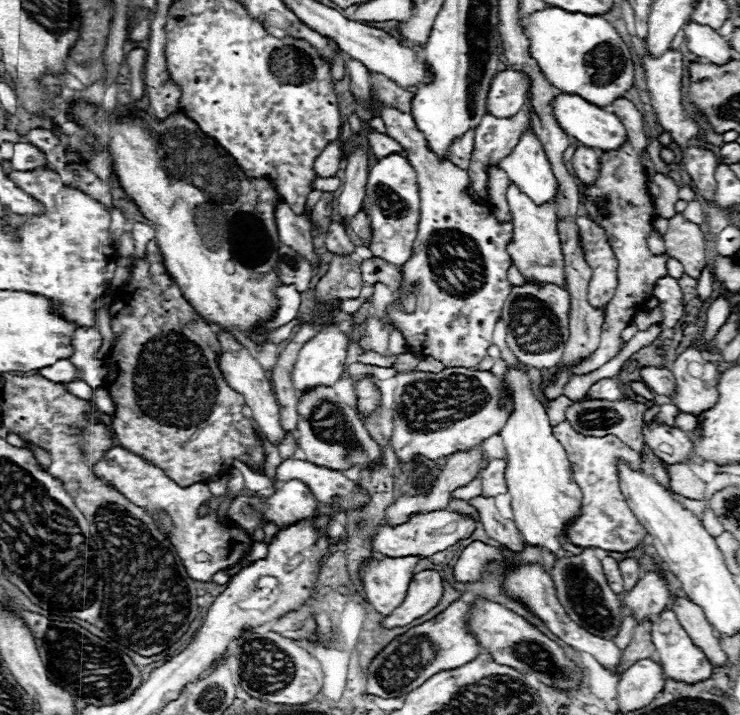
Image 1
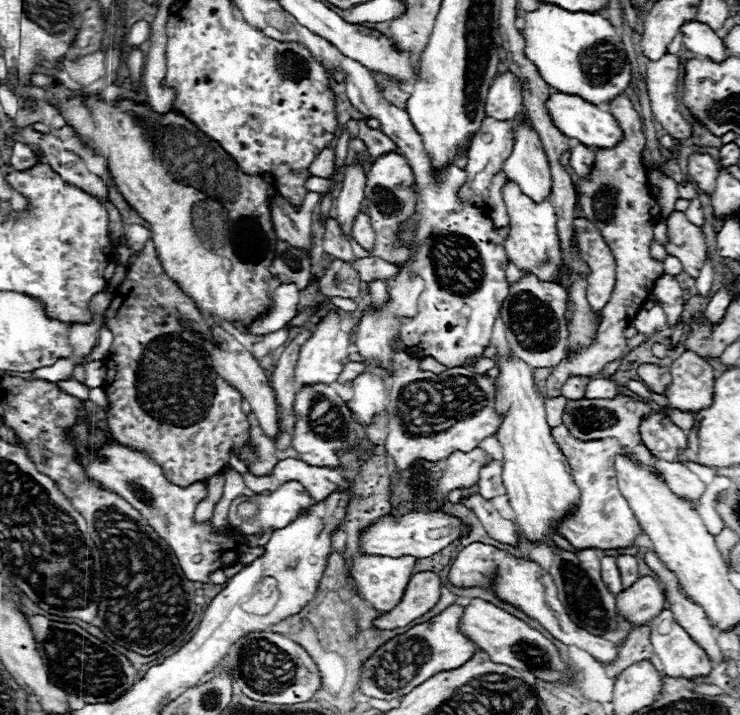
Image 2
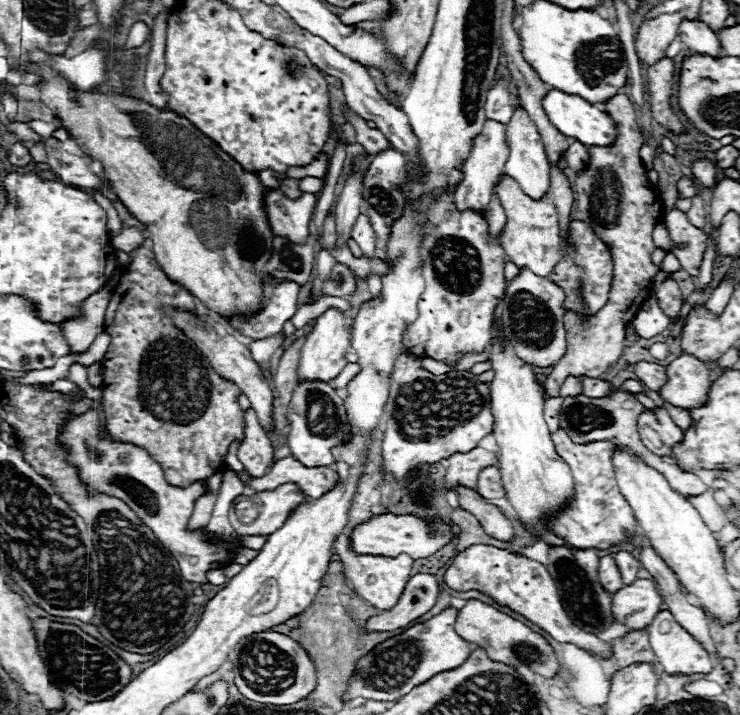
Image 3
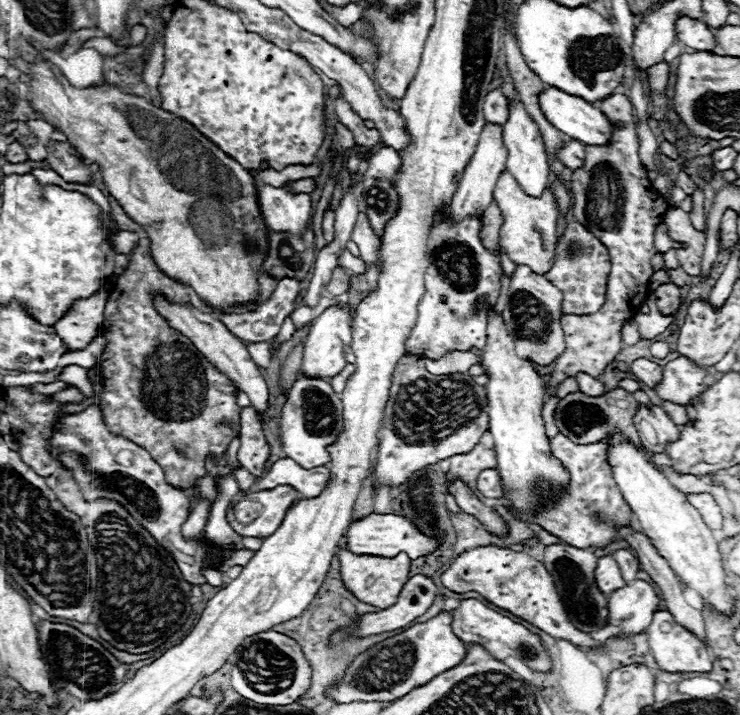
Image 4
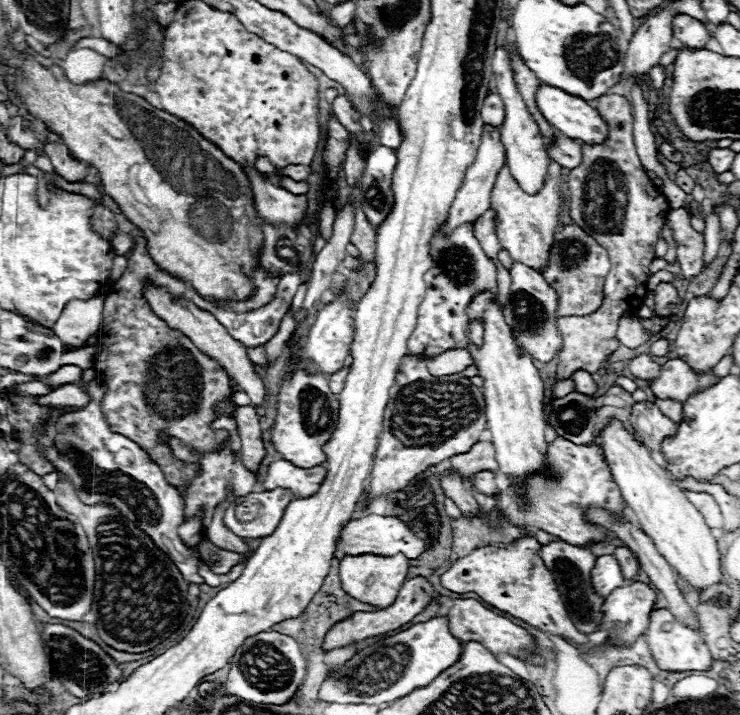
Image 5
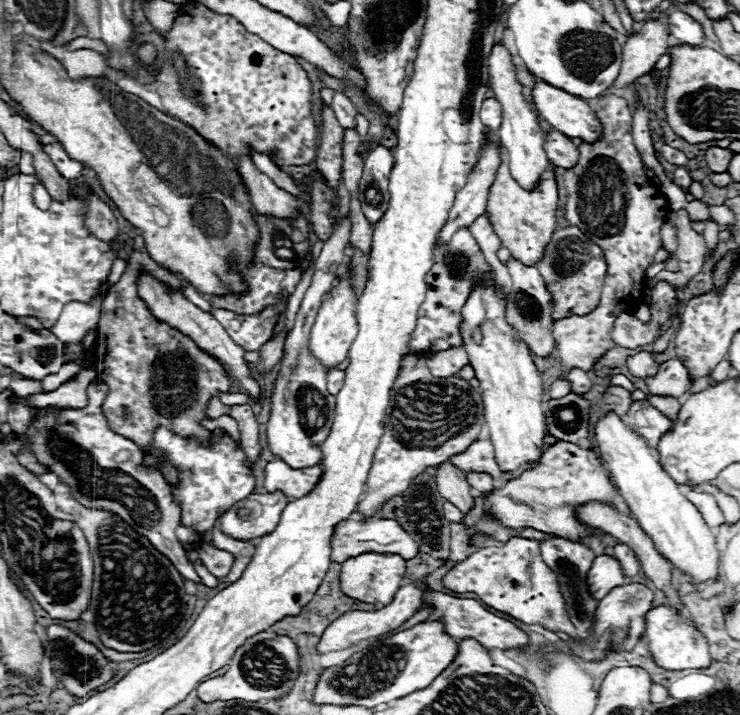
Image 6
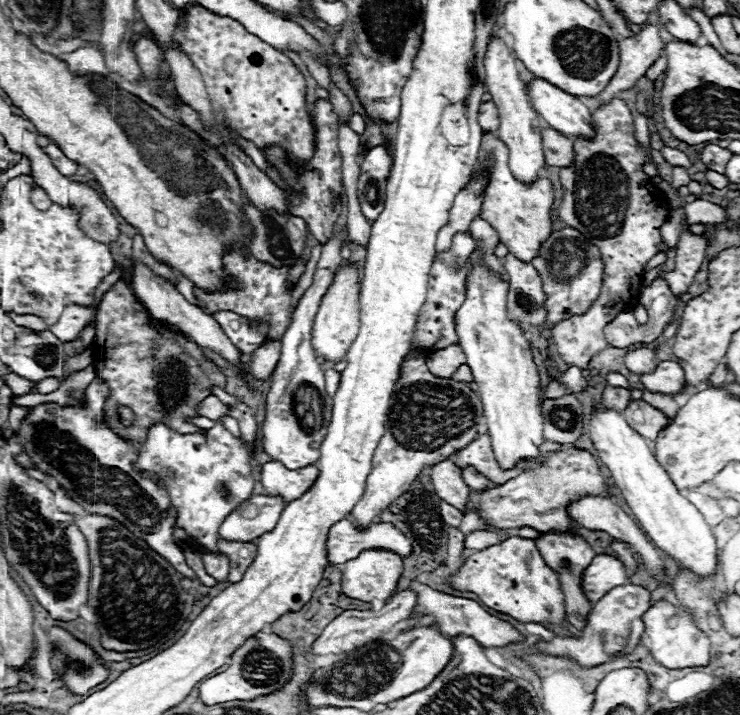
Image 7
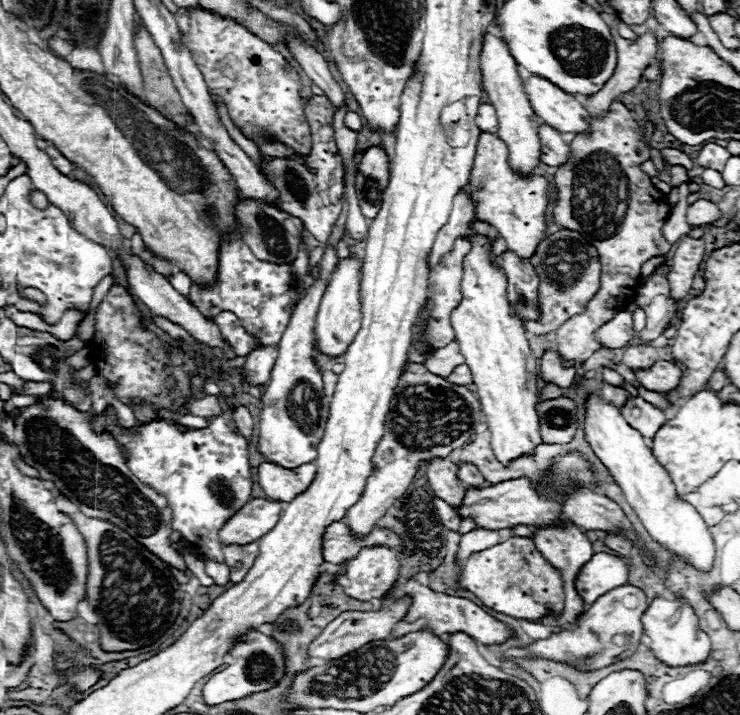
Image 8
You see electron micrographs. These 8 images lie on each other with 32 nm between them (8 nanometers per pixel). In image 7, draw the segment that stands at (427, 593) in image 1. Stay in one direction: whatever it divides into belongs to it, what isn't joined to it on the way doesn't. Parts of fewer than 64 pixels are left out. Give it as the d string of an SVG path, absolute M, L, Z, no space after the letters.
M406 588L406 590L398 590L390 598L390 602L384 608L380 608L378 612L374 612L374 610L366 610L366 612L346 610L344 614L340 614L336 620L332 620L324 628L324 632L320 634L320 638L314 642L312 650L314 650L316 656L326 656L326 654L338 654L338 652L346 652L346 650L364 646L366 642L372 642L372 640L380 640L380 632L388 632L398 622L410 618L416 602L418 602L418 594L414 590L408 590Z

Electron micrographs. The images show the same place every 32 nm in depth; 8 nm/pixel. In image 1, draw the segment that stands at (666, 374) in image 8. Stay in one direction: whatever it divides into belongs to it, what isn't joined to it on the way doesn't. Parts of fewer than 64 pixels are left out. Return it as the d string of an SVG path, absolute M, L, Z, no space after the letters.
M696 348L684 350L674 362L674 378L676 378L676 396L674 404L686 412L700 416L710 410L718 400L718 370L712 362L702 358L702 352Z

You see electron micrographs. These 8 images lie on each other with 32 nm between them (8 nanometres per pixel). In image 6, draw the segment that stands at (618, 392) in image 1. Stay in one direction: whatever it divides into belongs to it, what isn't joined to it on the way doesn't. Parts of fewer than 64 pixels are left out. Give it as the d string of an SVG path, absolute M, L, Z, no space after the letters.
M574 368L574 370L566 376L566 380L572 384L572 390L574 390L576 394L584 394L584 392L588 392L588 390L592 388L590 376L588 376L584 370L580 370L580 368Z

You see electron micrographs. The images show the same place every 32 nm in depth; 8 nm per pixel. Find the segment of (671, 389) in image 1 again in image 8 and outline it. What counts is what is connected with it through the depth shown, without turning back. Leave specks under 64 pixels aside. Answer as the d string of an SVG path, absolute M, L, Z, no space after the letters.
M638 344L638 346L628 346L626 354L624 354L624 364L630 370L642 370L642 368L650 368L654 362L658 360L658 352L656 348L648 346L648 344Z

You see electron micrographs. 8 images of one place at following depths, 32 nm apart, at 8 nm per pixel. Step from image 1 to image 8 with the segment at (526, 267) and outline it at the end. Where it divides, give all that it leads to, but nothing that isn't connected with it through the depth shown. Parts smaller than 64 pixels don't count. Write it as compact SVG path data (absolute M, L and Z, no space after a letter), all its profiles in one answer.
M480 134L478 150L474 158L474 168L470 174L470 182L464 190L472 190L476 206L476 218L488 222L498 230L498 234L506 240L508 250L516 256L530 260L536 252L540 240L546 234L546 214L550 202L550 182L544 176L532 176L528 180L516 176L508 164L508 148L506 144L494 134Z

